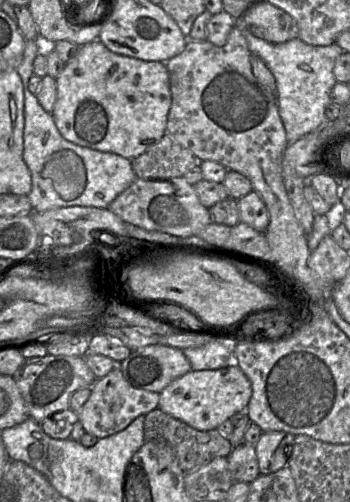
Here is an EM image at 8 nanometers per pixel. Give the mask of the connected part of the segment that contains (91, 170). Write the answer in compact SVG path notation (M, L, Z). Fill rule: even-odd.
M40 38L26 40L24 58L16 69L21 76L24 92L24 151L23 159L31 173L32 189L28 194L34 212L45 212L50 209L82 206L107 208L108 205L135 180L131 160L111 152L102 152L82 147L67 141L59 132L51 113L39 103L36 94L29 89L29 79L34 74L33 63L38 53L43 50Z

